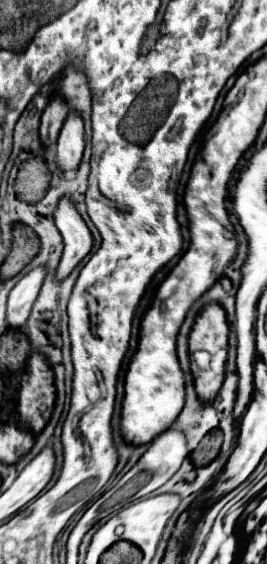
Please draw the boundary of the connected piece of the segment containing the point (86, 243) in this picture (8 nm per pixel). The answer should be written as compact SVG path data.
M63 198L59 202L59 206L55 210L55 224L59 226L59 232L65 242L63 258L61 258L57 272L55 272L55 280L61 282L91 252L93 236L69 198Z

